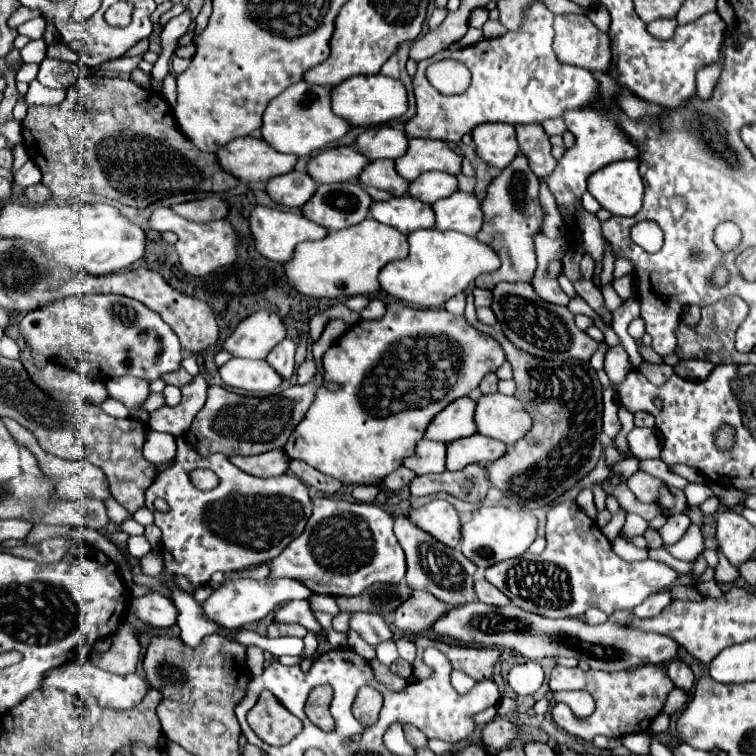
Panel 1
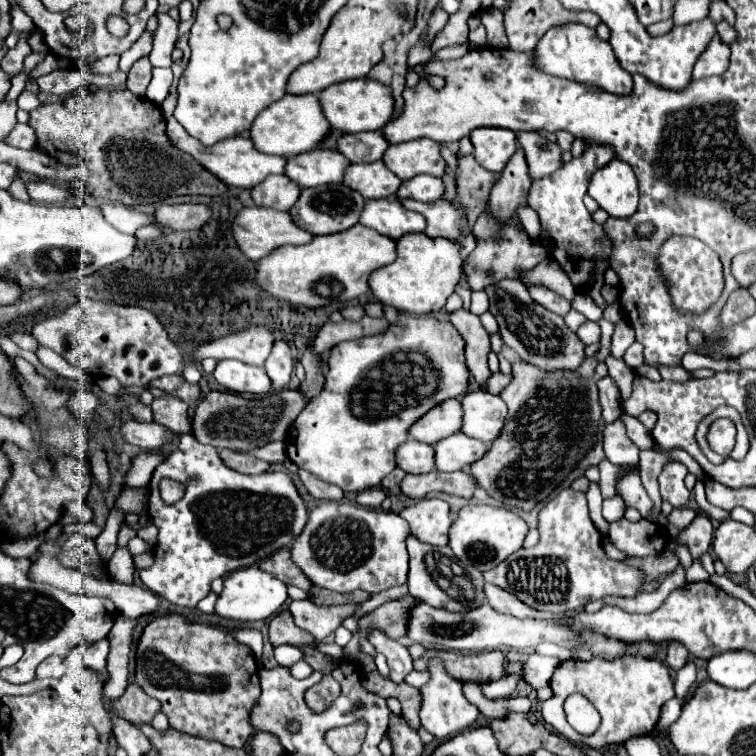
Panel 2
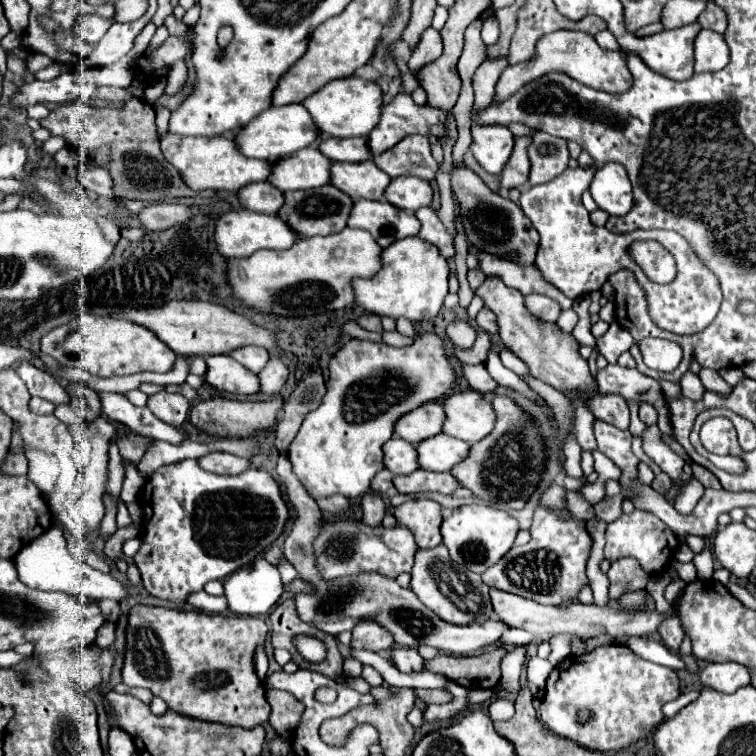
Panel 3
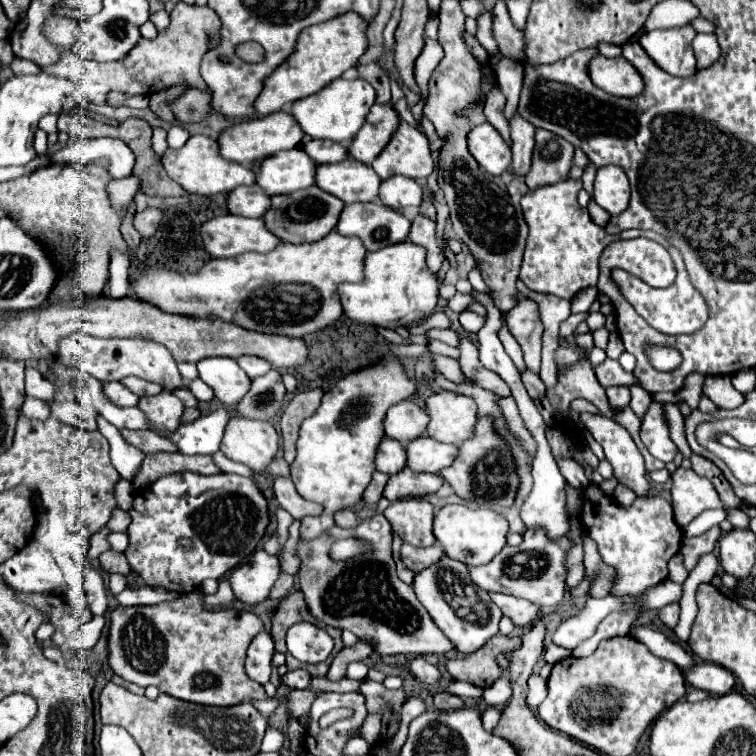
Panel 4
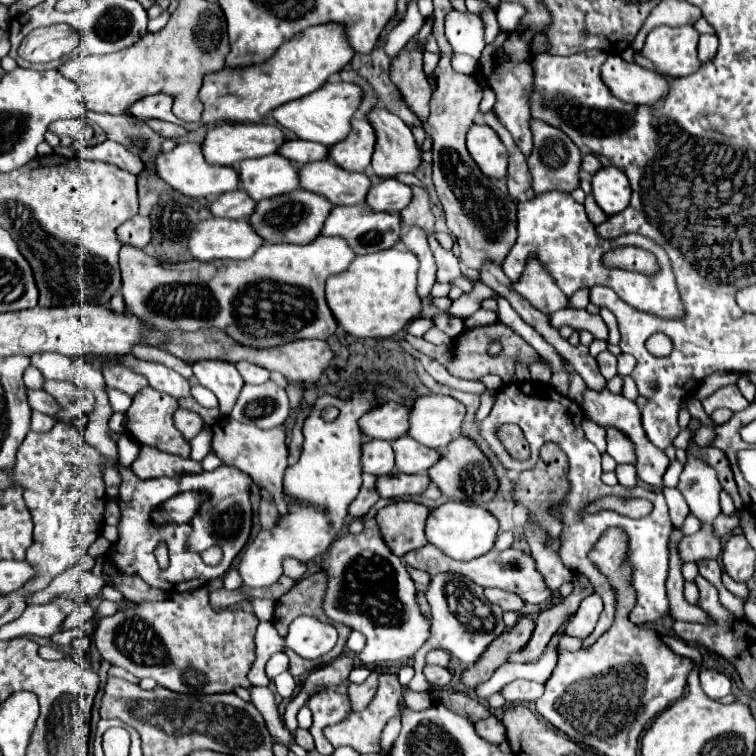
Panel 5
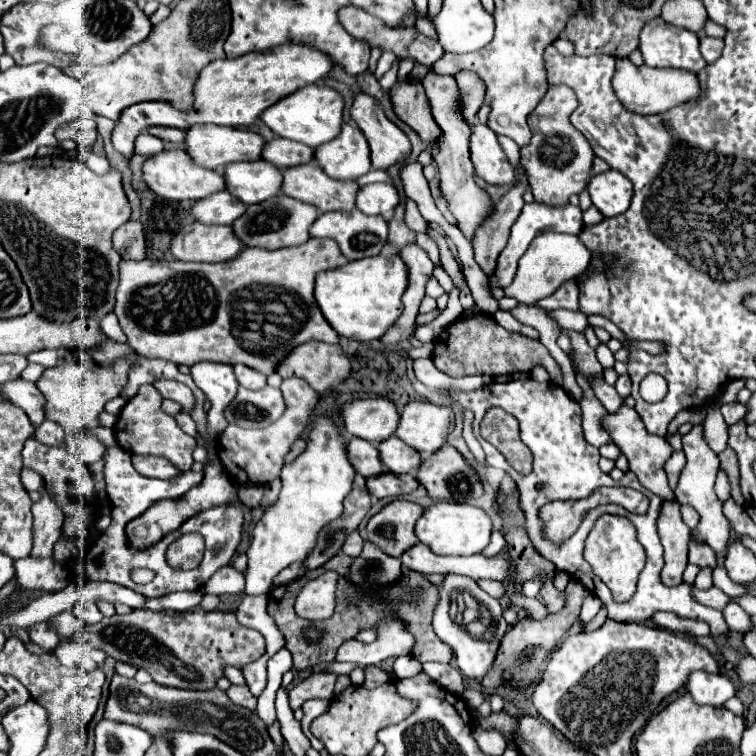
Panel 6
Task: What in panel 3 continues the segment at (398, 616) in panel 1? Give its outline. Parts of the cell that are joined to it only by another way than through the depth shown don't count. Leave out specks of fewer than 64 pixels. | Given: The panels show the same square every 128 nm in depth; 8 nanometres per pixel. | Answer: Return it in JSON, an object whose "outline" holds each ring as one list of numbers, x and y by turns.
{"outline":[[362,620,352,630,350,646,360,648,360,650,370,650,370,652,382,652,382,650,388,650,394,646,394,638,378,622]]}

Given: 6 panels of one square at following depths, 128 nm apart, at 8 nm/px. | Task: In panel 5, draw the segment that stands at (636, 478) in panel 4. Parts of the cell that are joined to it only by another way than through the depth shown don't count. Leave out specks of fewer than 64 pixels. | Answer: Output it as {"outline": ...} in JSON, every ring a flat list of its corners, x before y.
{"outline":[[606,428,606,442,608,442,608,454,618,464,636,464,636,452,632,440,618,428]]}

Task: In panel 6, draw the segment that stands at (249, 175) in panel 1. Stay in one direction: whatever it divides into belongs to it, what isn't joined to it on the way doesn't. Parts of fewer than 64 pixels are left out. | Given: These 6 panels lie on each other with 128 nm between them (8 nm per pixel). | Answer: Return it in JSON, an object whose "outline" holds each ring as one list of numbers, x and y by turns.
{"outline":[[164,150,160,154,154,154,144,162,142,170,144,170,144,182,158,196,164,196,168,200,200,200,226,188,226,180,222,174,194,164,186,150]]}

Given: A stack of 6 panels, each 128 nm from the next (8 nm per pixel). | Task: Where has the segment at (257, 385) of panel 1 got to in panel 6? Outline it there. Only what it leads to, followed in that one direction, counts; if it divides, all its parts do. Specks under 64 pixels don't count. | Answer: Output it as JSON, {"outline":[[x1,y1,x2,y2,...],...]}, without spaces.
{"outline":[[198,362,192,366,190,374,196,386,212,402,211,409,207,412,207,437,198,436,197,443,204,447,210,443,211,446,216,447,220,432,228,426,224,418,224,410,236,396,238,380,230,364,216,364,216,362]]}

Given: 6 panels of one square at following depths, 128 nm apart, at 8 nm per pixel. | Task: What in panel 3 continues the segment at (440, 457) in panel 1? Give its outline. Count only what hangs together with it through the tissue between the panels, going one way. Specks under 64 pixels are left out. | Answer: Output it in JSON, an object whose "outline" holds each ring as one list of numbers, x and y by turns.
{"outline":[[394,436,392,440,388,440,388,444,384,444,384,464,392,474,416,472,420,468,416,446]]}

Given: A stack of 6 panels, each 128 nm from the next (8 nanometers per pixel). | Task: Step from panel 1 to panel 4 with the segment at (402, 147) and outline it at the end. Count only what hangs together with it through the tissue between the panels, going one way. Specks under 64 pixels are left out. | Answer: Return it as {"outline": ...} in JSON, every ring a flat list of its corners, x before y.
{"outline":[[308,140,302,144,302,148,312,156,318,164,330,164,330,162,342,162,348,160,348,148,344,148,340,142,332,140]]}

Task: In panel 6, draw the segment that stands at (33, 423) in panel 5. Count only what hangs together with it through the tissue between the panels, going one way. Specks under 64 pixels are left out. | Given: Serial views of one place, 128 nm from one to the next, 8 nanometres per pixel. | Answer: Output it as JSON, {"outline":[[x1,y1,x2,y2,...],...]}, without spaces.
{"outline":[[44,420,38,430,34,432,36,440,40,440,42,444,58,444,58,442,64,442,66,434,64,430,56,424,56,422,50,422,50,420]]}

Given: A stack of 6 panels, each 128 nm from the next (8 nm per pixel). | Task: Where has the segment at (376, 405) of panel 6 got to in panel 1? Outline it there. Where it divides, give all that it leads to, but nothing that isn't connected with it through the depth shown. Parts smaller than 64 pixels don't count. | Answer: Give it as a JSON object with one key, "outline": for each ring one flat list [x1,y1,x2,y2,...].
{"outline":[[466,396,466,398,454,400,428,426,426,438,440,440,440,442,446,442,448,444,452,440,458,440,458,438,466,438,466,436,476,434,474,410,476,410,476,402,472,398]]}

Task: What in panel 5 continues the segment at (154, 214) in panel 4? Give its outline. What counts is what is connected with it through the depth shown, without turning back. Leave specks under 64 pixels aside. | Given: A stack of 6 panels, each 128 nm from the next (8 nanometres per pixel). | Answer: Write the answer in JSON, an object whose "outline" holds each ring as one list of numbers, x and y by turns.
{"outline":[[134,216,128,222,124,222,116,230,122,244,136,244,138,248,144,248,152,238,152,222,150,216]]}

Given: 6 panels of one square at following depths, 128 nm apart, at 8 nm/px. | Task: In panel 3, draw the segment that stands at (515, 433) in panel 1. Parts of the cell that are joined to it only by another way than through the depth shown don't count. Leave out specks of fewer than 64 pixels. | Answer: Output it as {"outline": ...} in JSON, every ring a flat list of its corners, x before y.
{"outline":[[472,388,448,396,444,412,448,416,444,432,464,442,480,442,494,430,496,412,490,400]]}

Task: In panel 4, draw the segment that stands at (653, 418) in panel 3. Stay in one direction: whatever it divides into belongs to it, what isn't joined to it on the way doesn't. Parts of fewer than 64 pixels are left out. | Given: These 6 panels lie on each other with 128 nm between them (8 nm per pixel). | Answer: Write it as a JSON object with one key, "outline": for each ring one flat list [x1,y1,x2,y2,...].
{"outline":[[630,388,630,392,632,392,630,408,634,410,634,414,636,414,638,418,642,418,642,416,646,414,648,406,652,404,652,396,650,396,646,390,642,390,642,388]]}

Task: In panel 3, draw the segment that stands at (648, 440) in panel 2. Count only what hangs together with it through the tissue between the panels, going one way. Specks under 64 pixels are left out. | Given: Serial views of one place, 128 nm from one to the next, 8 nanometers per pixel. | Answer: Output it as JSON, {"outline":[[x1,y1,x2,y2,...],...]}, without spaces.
{"outline":[[596,396,588,402,588,406,602,422,608,422,620,430,628,430,630,410,626,406,626,400,620,400,620,396]]}

